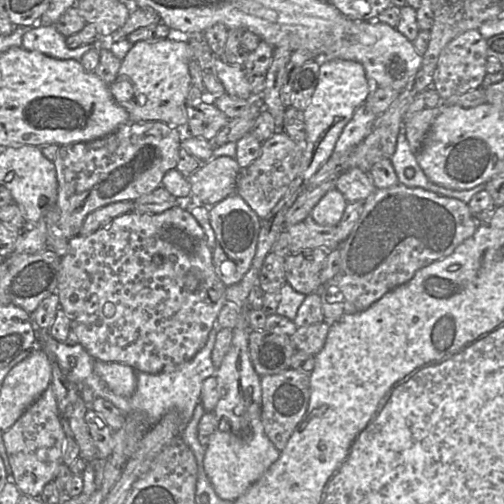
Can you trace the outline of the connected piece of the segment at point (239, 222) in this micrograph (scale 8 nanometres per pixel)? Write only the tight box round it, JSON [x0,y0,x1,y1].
[209,193,261,287]

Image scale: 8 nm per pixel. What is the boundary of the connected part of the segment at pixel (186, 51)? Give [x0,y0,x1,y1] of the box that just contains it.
[109,38,192,131]

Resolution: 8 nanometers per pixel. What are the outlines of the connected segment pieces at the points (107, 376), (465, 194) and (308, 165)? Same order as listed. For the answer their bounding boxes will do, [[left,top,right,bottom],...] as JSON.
[[93,360,137,397],[391,130,486,204],[298,59,371,181]]

